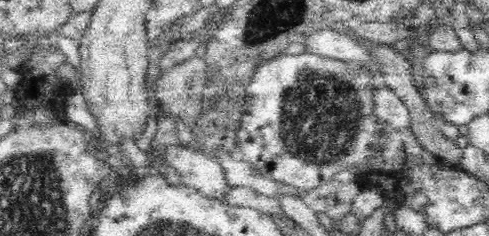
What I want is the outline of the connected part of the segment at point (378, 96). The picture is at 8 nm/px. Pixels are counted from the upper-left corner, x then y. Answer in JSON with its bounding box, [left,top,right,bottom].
[372,87,409,127]

